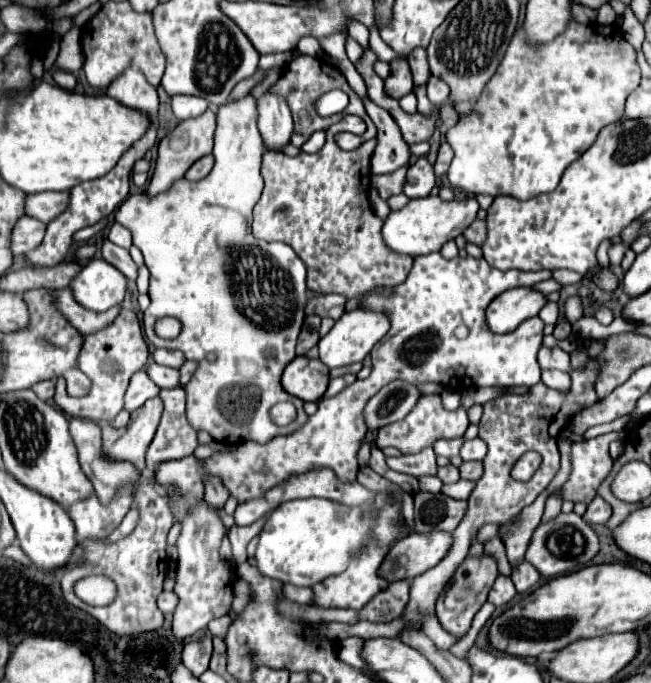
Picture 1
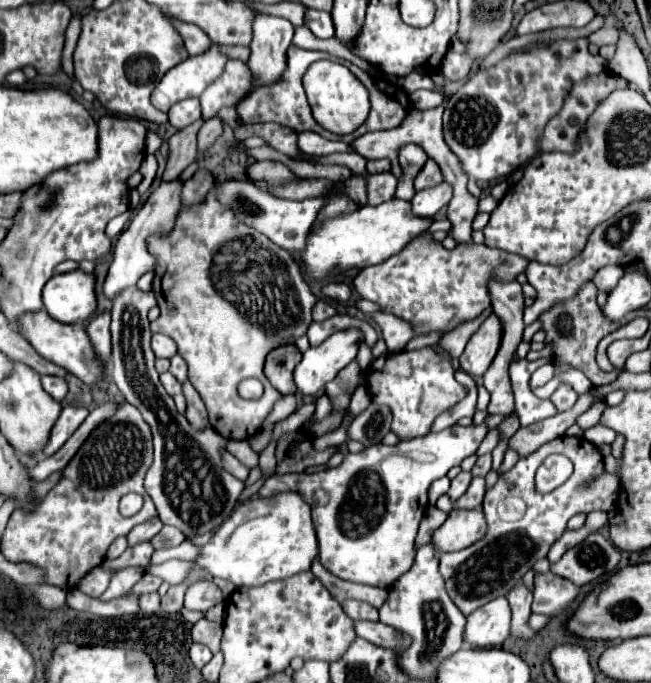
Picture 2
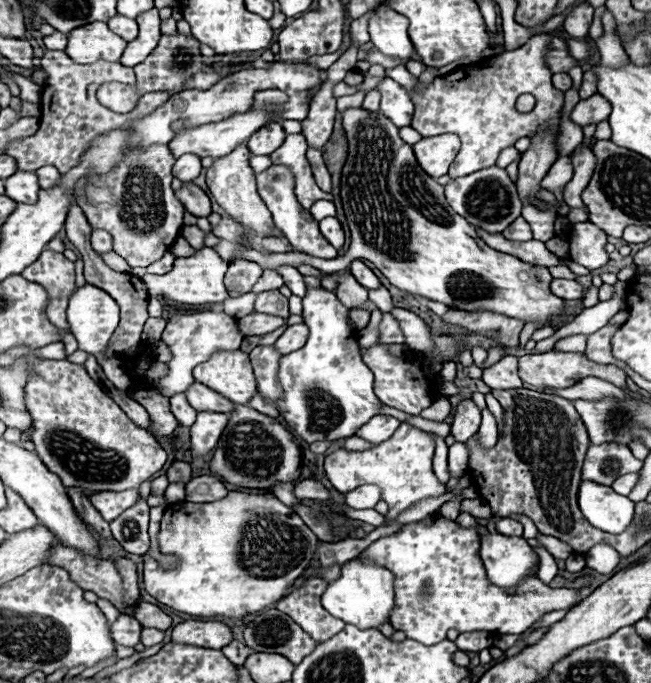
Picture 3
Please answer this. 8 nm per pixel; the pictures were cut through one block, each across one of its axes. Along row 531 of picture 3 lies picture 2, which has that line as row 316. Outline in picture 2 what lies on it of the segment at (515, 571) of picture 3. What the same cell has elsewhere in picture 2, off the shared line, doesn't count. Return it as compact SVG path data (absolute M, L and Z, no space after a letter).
M490 314L480 330L470 338L466 350L460 356L460 366L466 374L480 378L490 368L500 346L500 320Z

